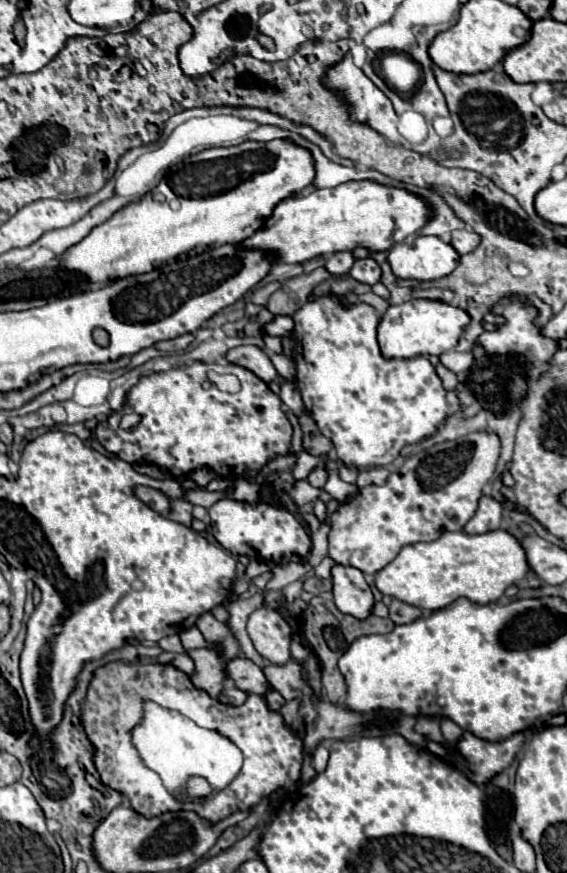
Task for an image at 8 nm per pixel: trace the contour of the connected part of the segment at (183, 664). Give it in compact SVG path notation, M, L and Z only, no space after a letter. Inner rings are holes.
M160 653L158 663L174 663L180 671L186 671L188 675L194 673L194 661L186 653Z

